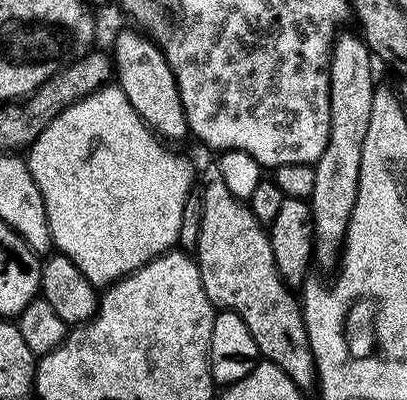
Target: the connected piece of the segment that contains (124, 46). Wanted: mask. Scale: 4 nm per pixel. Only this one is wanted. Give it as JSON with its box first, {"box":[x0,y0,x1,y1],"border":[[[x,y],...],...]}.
{"box":[111,28,190,144],"border":[[[136,28],[121,30],[113,42],[111,57],[115,67],[115,82],[123,96],[131,100],[131,108],[149,125],[158,138],[169,144],[177,144],[180,138],[190,137],[189,125],[185,119],[183,100],[179,96],[179,84],[175,72],[167,64],[165,54],[153,39]]]}

